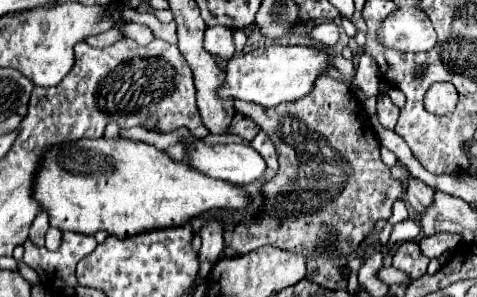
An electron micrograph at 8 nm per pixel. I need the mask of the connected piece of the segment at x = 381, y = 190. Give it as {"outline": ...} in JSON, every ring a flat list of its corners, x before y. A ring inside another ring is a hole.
{"outline":[[320,76,312,92,296,102,280,104,276,108,260,108,252,102,234,102,236,112,252,118,272,140,278,152,278,172,272,180,262,186,264,206,258,216,240,222,234,232,226,232,226,244,234,246,240,254,248,254,266,244,294,254,302,254,306,260,316,258,316,254,328,254,328,258,346,258,364,242,378,220,388,220,392,216,392,204,404,198,404,184,394,180,390,168,380,160,380,142,372,130,370,118,364,106,350,92,348,84,334,76],[328,232,334,234,330,242]]}

